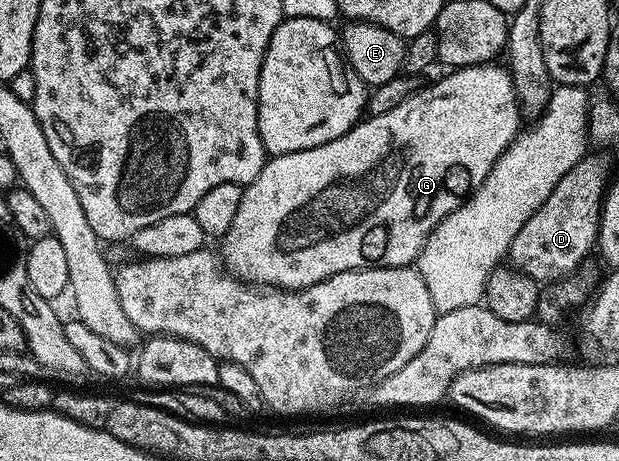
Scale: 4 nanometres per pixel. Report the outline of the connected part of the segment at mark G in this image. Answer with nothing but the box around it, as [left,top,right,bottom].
[222,63,522,290]

